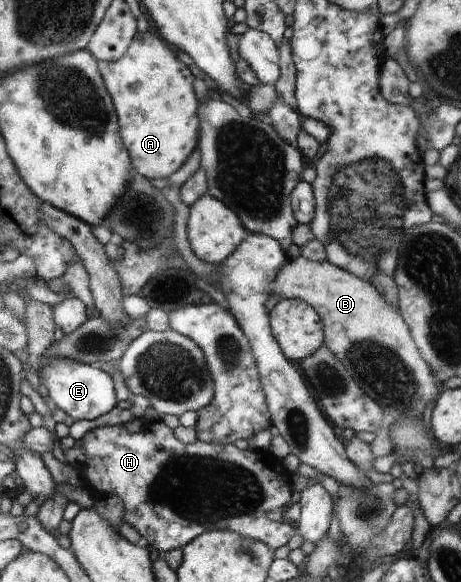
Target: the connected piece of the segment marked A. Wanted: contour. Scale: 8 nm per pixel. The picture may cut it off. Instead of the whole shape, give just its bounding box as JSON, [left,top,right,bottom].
[99,28,199,179]

